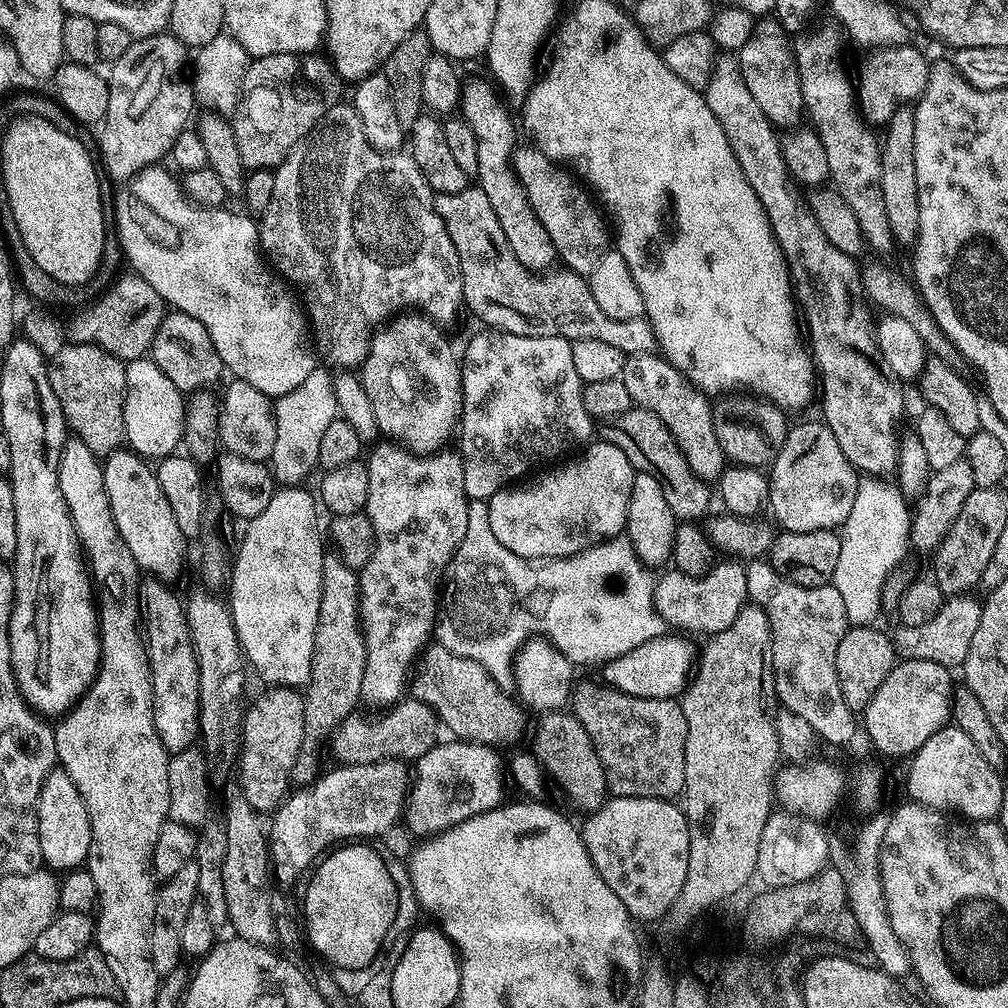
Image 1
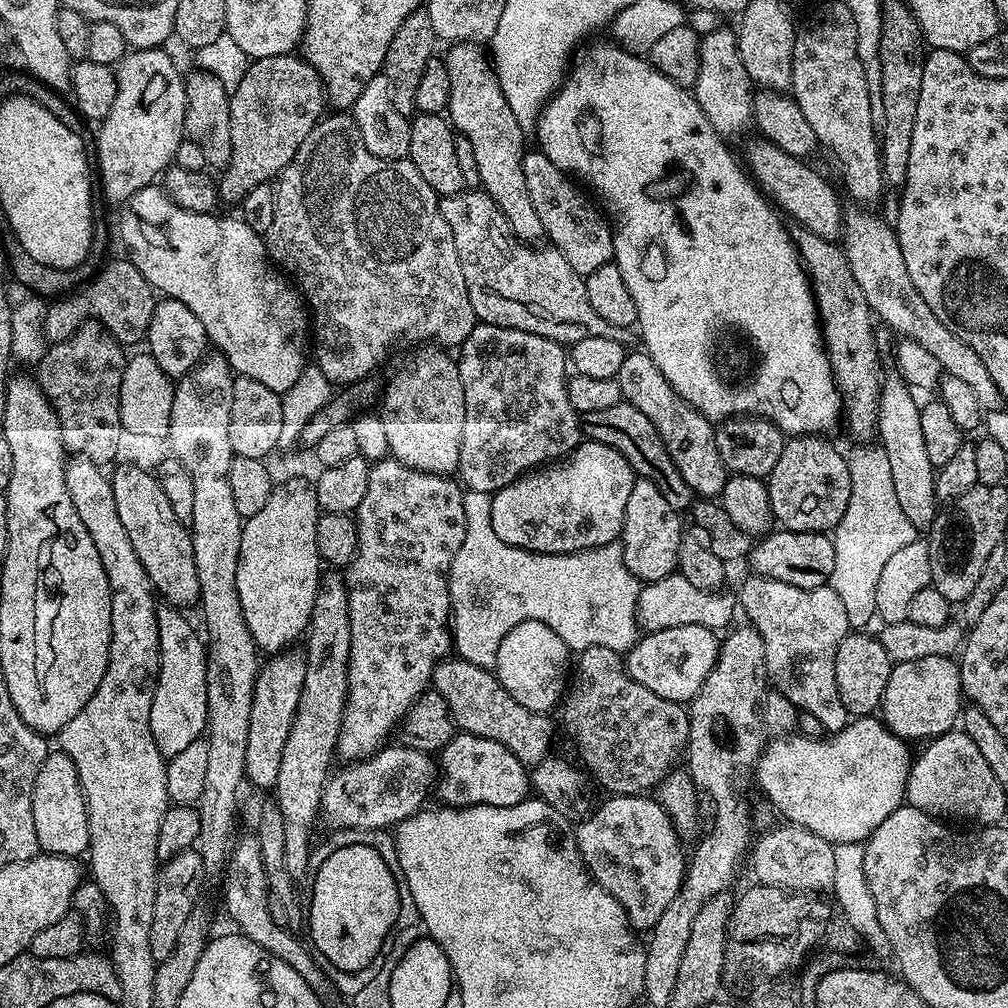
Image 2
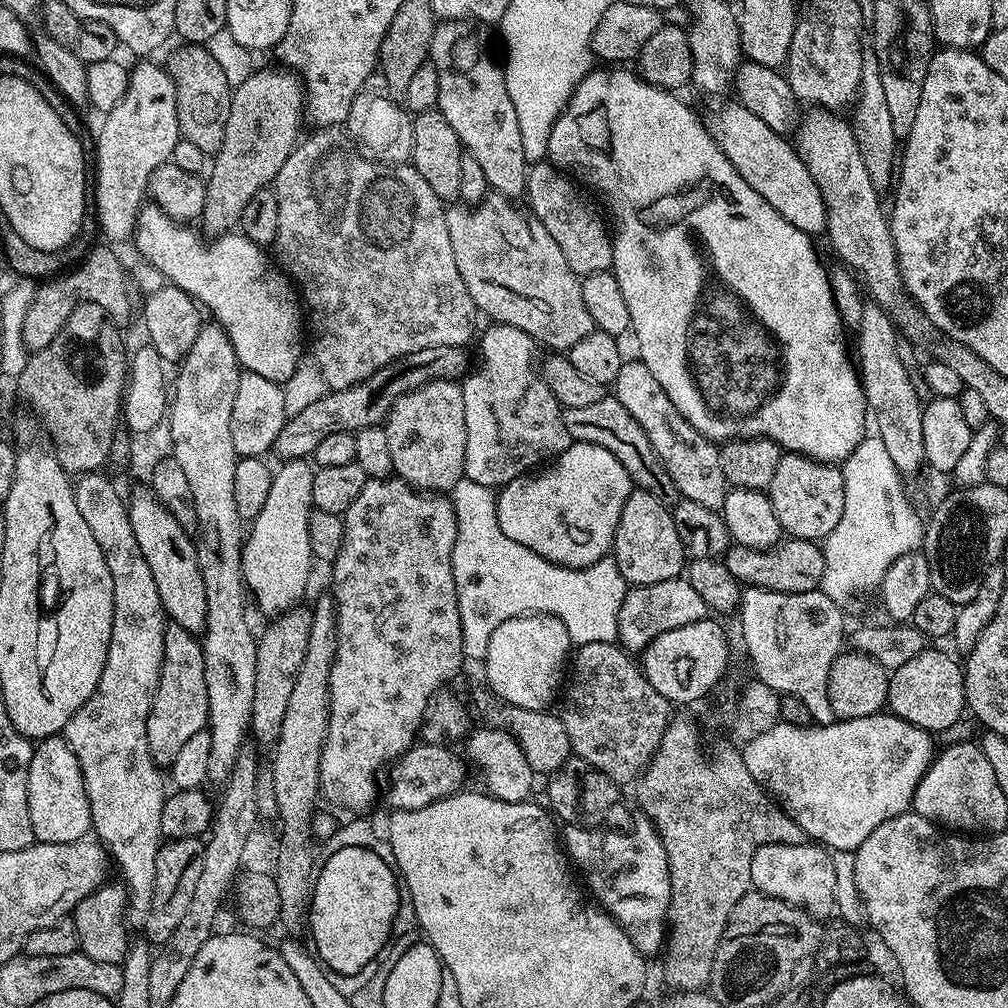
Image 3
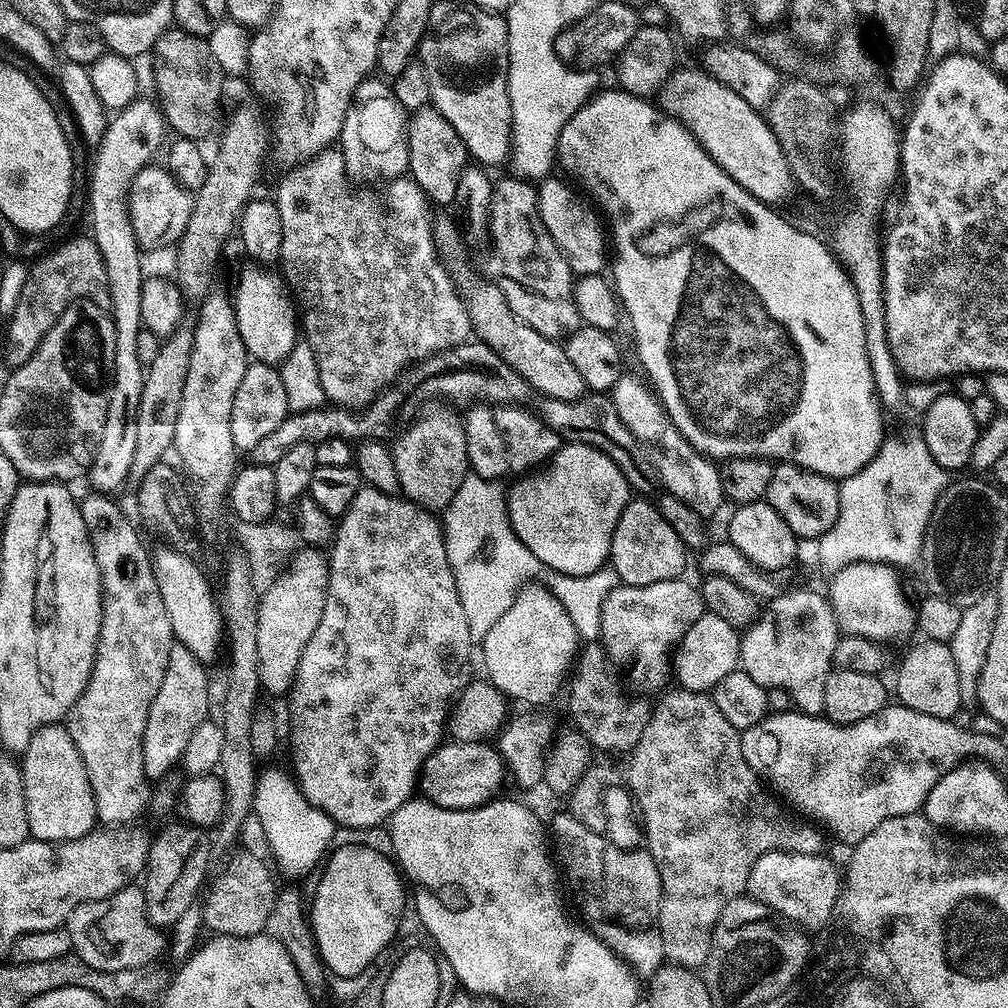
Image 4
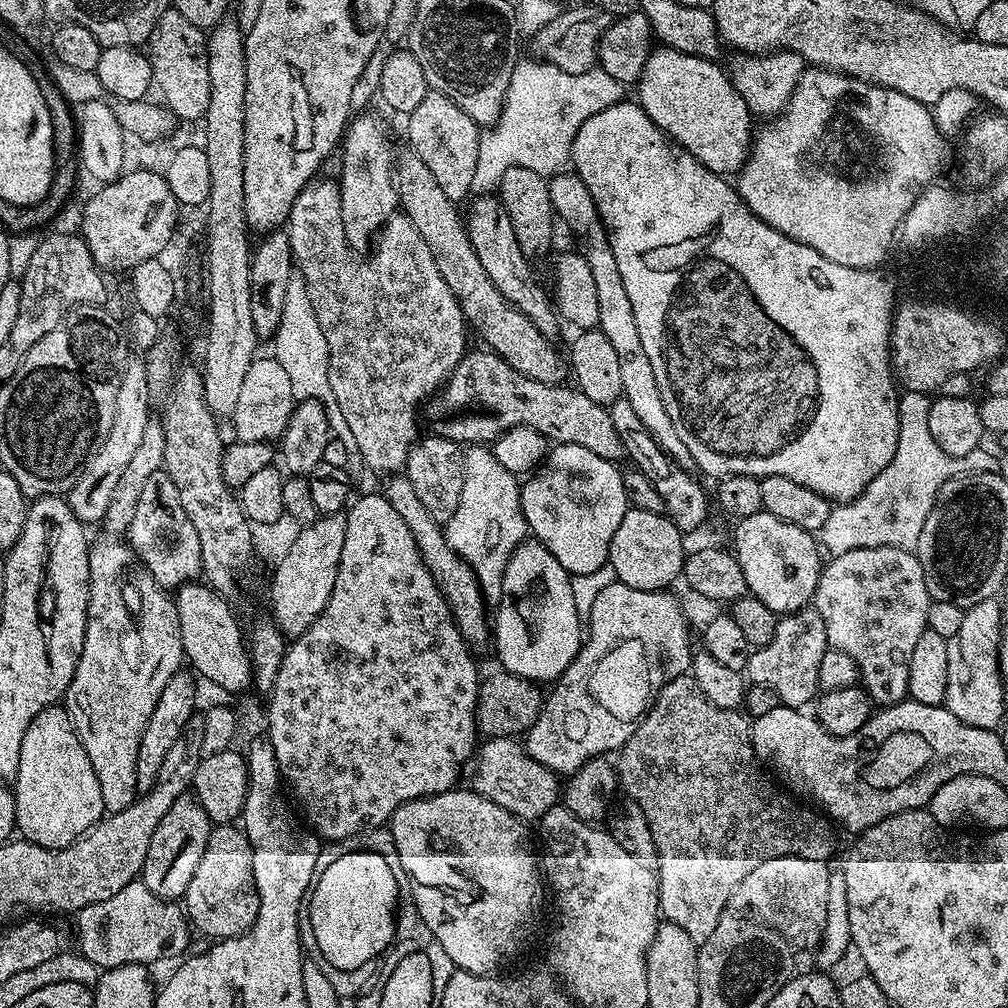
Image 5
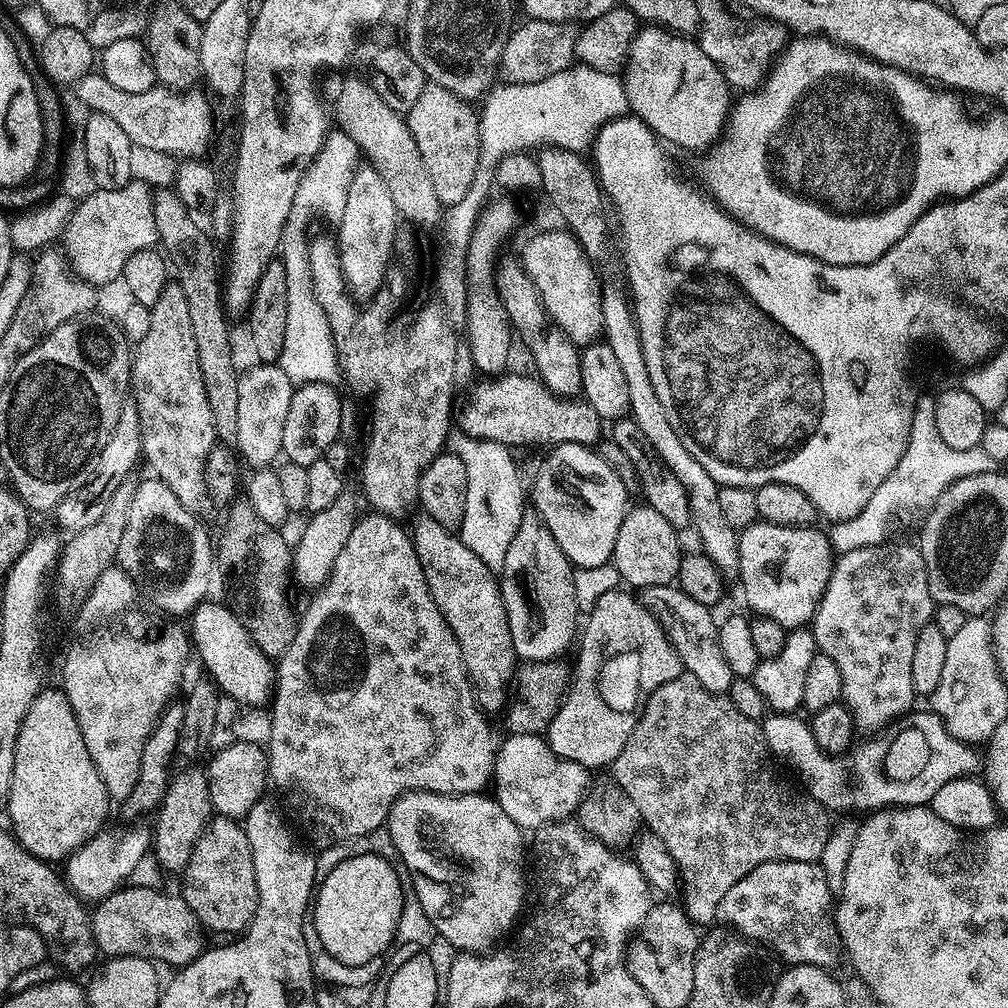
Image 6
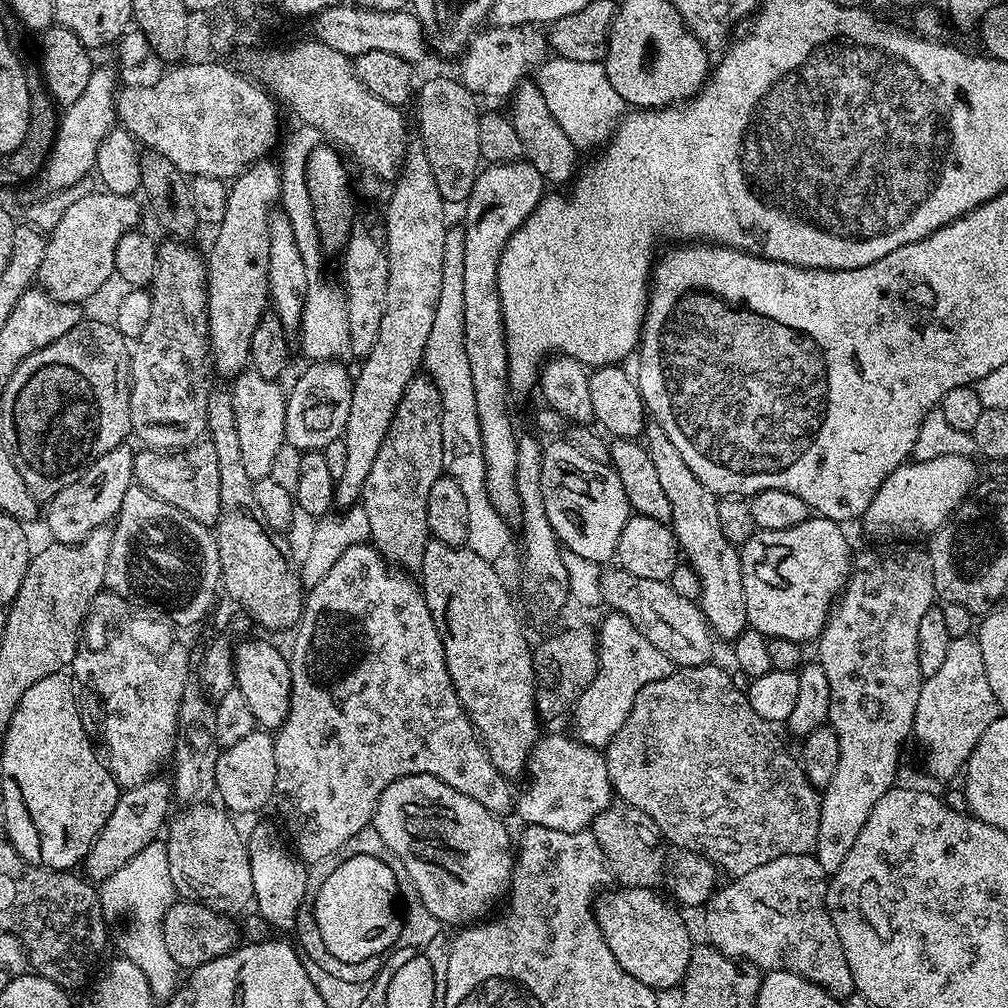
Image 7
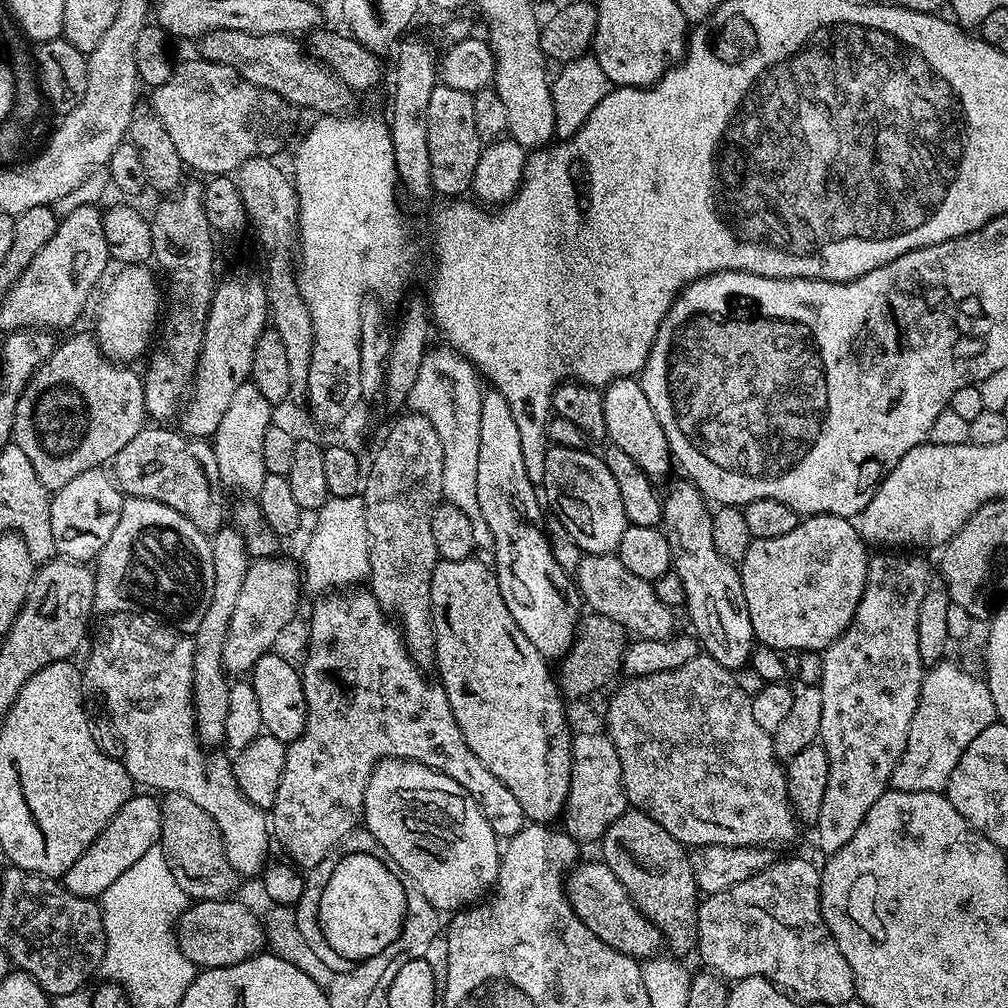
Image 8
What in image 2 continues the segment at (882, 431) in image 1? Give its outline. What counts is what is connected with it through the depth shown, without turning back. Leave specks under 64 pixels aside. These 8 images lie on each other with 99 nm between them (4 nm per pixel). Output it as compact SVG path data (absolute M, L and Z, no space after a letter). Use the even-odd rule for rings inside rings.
M719 30L706 34L700 41L700 73L694 89L702 114L714 126L719 136L731 138L740 136L754 124L754 85L746 66L742 66L740 47L735 31ZM803 226L793 227L791 229L791 232L790 232L790 239L791 239L792 243L795 244L795 246L796 246L796 253L797 253L797 255L800 256L800 262L804 267L805 273L808 277L808 282L809 282L809 284L812 285L812 294L813 294L813 296L816 297L816 314L817 314L817 316L820 317L820 335L821 335L821 337L824 341L824 352L826 353L826 355L828 355L828 362L829 362L830 366L832 367L832 377L833 377L833 379L836 380L836 389L839 392L840 402L841 402L841 405L842 405L842 420L843 420L843 423L845 423L845 422L848 423L848 432L849 432L850 435L853 436L854 439L856 439L856 440L866 440L866 441L862 441L862 442L868 442L868 439L870 439L871 436L872 436L872 439L873 439L873 437L875 437L877 435L876 423L878 422L878 408L880 406L880 390L881 390L881 387L882 387L882 375L880 376L880 348L879 348L878 345L876 345L876 332L875 332L874 329L872 329L872 324L874 325L874 317L872 315L872 308L866 302L866 294L862 294L862 290L860 289L860 287L858 287L858 282L856 281L856 279L854 279L854 274L852 273L852 271L850 271L850 262L844 256L844 249L843 249L843 247L841 247L841 245L839 243L833 242L831 240L827 240L826 238L818 238L818 234L814 234L813 232L811 232L809 230L809 228L805 228Z

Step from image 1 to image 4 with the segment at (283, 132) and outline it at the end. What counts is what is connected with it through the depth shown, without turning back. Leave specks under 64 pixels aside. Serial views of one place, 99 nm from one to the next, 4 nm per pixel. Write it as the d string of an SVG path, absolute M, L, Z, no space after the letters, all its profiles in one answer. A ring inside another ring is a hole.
M252 108L237 110L220 140L216 160L211 161L206 182L194 193L190 222L175 245L176 273L174 279L189 305L199 305L214 290L216 271L225 259L224 248L237 231L240 215L248 201L253 199L256 179L260 176L260 163L270 152L270 132Z

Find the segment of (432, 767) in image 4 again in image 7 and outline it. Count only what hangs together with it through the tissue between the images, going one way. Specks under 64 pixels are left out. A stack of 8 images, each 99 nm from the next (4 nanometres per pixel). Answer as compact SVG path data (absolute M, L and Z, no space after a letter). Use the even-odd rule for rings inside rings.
M541 735L528 757L527 775L532 781L524 788L524 793L514 800L515 815L524 819L525 825L550 826L550 830L582 832L591 829L594 818L602 810L612 807L614 793L604 752L581 744L575 738Z

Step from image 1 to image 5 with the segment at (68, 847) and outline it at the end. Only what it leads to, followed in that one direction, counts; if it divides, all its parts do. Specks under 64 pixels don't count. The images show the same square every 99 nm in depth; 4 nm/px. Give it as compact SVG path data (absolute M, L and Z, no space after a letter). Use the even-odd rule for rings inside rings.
M53 706L42 710L26 726L26 734L22 738L22 750L18 758L18 774L14 781L16 797L16 828L23 839L43 848L65 848L88 833L105 815L102 802L102 790L98 787L98 777L94 774L94 766L90 766L90 758L86 758L86 750L72 729L72 720L68 709Z

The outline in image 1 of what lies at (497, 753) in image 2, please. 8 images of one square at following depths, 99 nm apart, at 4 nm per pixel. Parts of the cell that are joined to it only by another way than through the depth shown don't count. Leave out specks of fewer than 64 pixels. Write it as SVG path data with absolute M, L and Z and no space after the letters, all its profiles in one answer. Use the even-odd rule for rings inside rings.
M452 742L456 744L437 743L435 748L422 754L415 761L416 781L411 781L406 792L406 803L402 813L403 823L408 823L408 828L419 838L431 838L440 835L448 828L458 826L470 818L474 818L483 812L489 812L491 808L499 808L504 796L505 773L500 773L500 760L495 756L493 749L486 744L475 742Z

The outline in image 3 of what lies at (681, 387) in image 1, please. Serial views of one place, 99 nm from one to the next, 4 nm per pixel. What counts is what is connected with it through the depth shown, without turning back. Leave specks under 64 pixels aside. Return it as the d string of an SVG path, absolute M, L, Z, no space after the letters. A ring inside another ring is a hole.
M625 359L622 370L618 370L614 395L618 402L622 402L622 406L626 406L630 418L634 418L634 422L638 422L642 430L646 430L654 452L658 454L662 466L666 466L666 474L674 478L674 486L678 486L681 497L699 502L707 508L723 509L730 485L726 474L722 474L719 447L702 434L698 434L698 430L694 430L694 426L690 426L690 422L686 422L682 414L678 414L674 402L666 398L666 390L658 386L658 378L650 374L643 360Z

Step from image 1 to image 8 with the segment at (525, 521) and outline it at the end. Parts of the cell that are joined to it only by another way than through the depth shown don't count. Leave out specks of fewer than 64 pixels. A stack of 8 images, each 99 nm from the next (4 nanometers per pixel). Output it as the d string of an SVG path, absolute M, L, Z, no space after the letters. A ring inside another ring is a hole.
M552 446L546 452L546 470L542 485L542 496L550 509L551 515L558 518L581 553L591 555L606 555L615 553L622 542L622 534L629 526L626 510L622 510L622 494L618 494L618 485L614 482L614 474L606 470L603 459L584 448L561 448Z

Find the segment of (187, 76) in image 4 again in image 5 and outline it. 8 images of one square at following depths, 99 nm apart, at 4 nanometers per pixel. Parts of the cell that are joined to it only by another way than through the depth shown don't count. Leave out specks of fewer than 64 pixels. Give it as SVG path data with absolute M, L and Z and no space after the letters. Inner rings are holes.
M169 7L158 18L152 37L146 45L146 55L152 63L152 78L159 99L171 110L177 121L203 121L210 106L210 66L208 65L208 42L205 29L186 22L178 10Z

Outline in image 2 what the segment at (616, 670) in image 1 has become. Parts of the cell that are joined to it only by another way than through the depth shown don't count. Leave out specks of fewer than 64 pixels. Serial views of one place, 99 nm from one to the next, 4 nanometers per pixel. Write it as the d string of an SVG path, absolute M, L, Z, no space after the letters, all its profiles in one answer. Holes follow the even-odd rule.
M674 626L641 635L636 645L626 653L628 676L634 678L646 690L654 690L658 698L691 702L698 694L706 674L716 661L720 652L718 636L713 629L706 626Z

